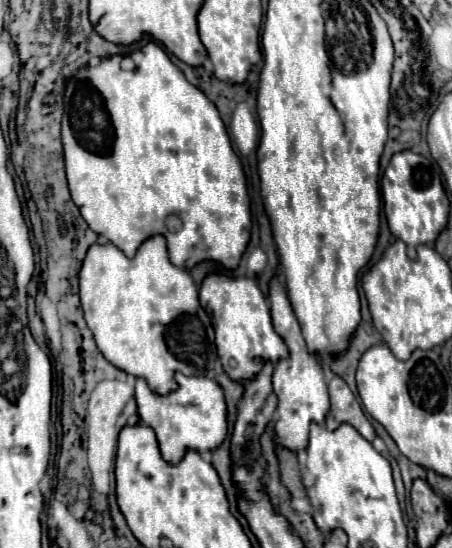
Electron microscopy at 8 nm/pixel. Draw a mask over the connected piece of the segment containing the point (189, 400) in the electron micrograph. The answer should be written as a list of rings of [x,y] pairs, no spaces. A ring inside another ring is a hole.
[[[176,373],[176,381],[180,387],[168,395],[152,393],[144,379],[136,381],[138,415],[144,425],[154,429],[162,457],[172,465],[178,465],[186,451],[214,451],[228,433],[228,411],[220,385],[208,377],[184,377],[182,373]]]

